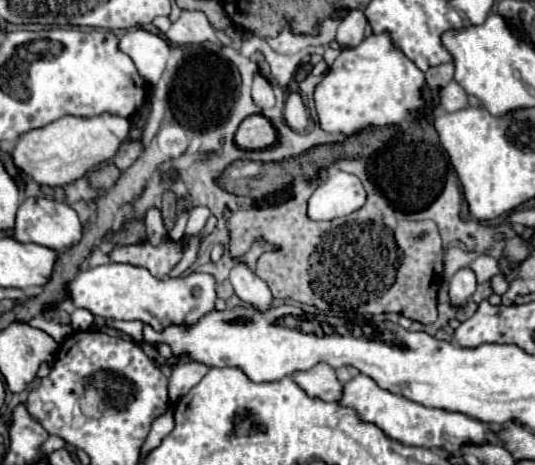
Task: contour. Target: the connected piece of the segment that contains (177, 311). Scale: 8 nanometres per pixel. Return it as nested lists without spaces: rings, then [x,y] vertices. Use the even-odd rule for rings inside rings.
[[[108,263],[88,271],[80,271],[70,283],[74,307],[84,307],[92,315],[104,319],[142,321],[154,331],[164,331],[170,325],[194,325],[208,311],[214,311],[216,281],[208,273],[190,273],[186,277],[152,277],[148,269]]]

